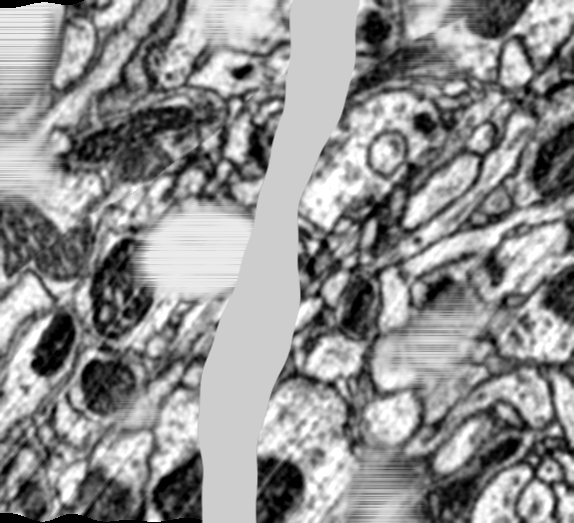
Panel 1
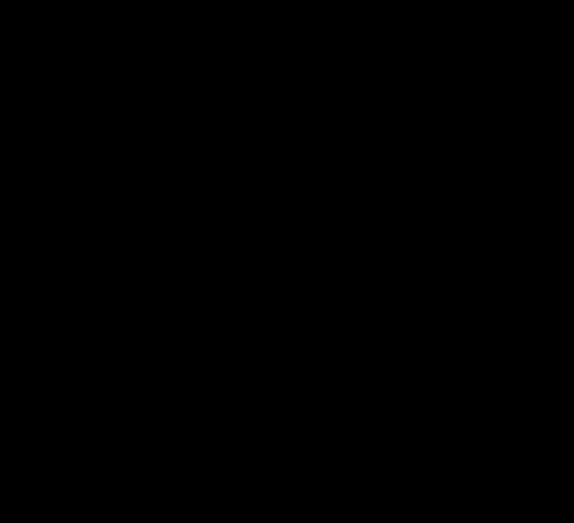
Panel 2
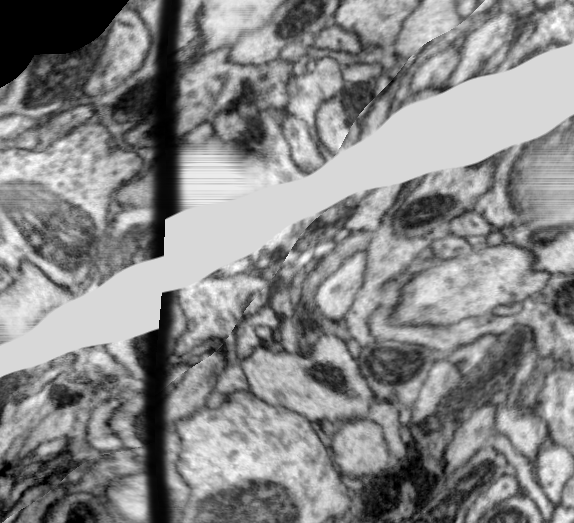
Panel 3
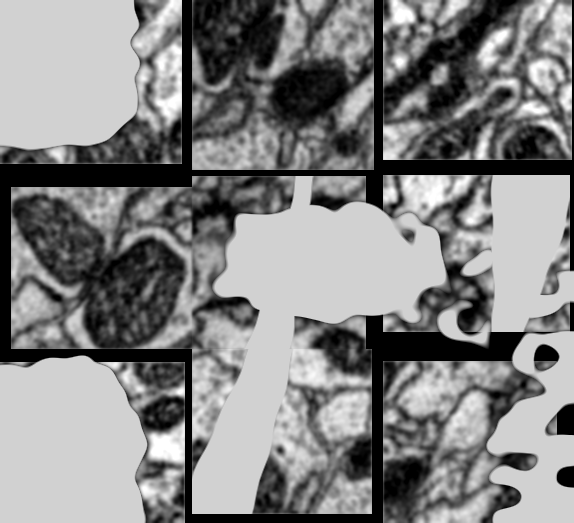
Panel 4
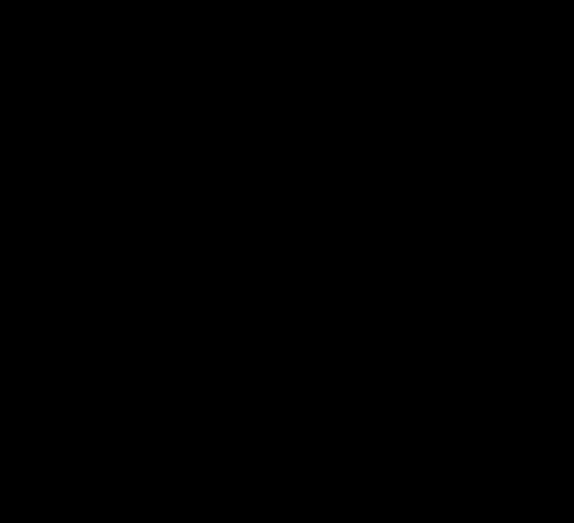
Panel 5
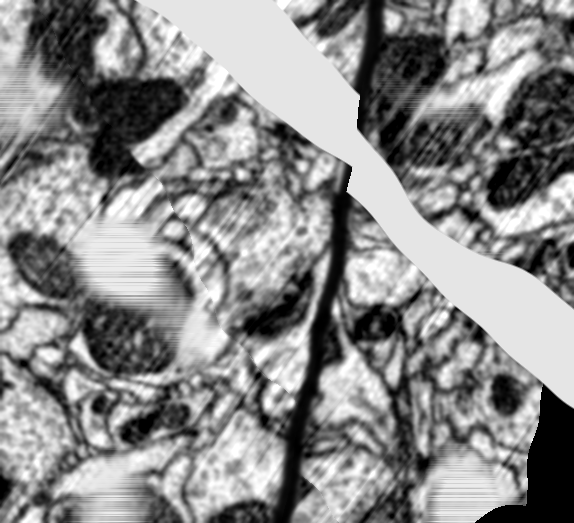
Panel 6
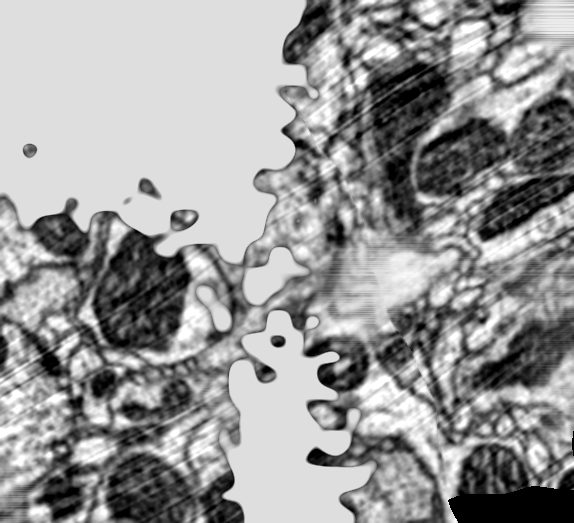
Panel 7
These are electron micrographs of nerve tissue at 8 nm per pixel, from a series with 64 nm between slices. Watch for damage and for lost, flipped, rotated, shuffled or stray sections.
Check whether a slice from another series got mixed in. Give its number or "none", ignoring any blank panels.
none

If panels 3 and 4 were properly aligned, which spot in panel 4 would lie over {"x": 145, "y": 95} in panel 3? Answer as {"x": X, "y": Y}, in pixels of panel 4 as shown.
{"x": 305, "y": 86}

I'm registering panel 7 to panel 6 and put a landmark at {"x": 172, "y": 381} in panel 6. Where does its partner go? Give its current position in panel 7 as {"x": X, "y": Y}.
{"x": 173, "y": 362}

